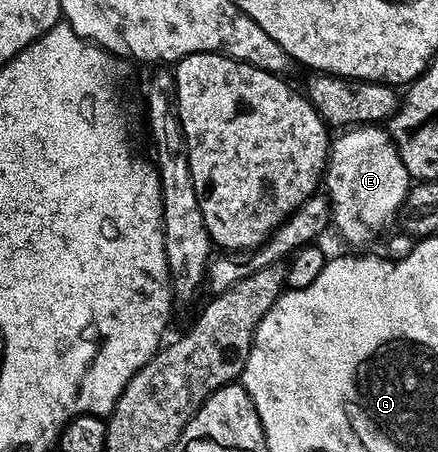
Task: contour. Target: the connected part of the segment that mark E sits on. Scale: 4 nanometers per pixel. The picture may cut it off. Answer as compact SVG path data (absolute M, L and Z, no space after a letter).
M378 124L348 128L339 138L330 142L327 151L327 171L325 174L325 196L331 202L331 220L336 229L351 245L367 245L387 224L391 216L398 214L406 206L407 194L411 192L413 178L401 163L399 149L391 142L386 128Z

